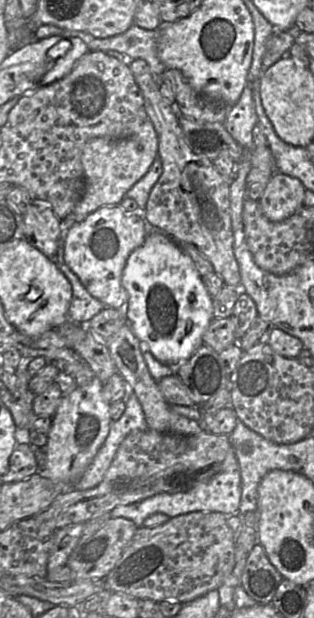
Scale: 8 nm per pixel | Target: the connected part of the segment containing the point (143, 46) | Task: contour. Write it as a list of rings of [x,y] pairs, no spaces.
[[[133,24],[122,34],[101,39],[93,38],[86,41],[86,45],[90,51],[118,51],[126,56],[128,61],[143,59],[148,63],[151,73],[159,77],[167,68],[158,57],[157,40],[157,29],[146,30]]]

